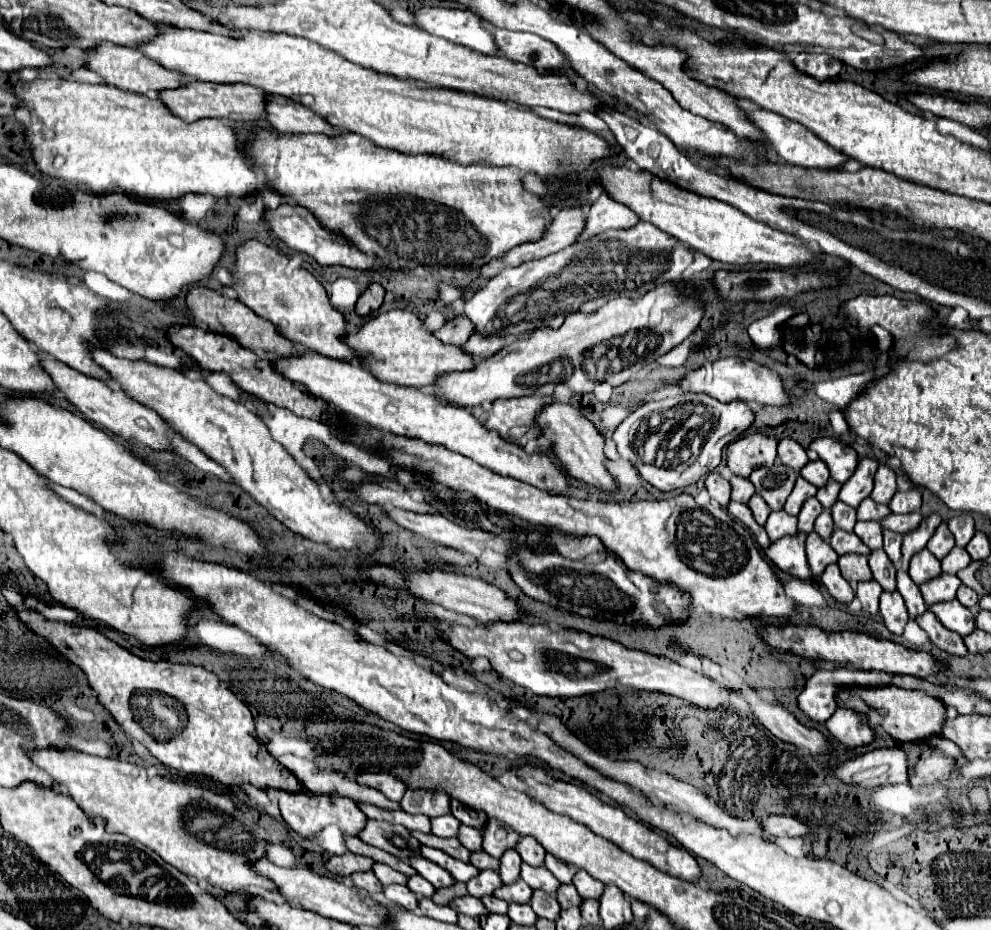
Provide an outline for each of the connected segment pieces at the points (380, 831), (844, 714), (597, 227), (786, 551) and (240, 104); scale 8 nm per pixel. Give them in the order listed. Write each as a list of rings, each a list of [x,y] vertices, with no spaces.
[[[367,820],[365,828],[357,834],[365,844],[381,848],[399,860],[409,860],[409,856],[419,856],[417,848],[419,842],[409,836],[409,830],[405,826],[397,824],[387,824],[387,822],[377,822],[377,820]]]
[[[843,708],[833,712],[833,716],[825,722],[825,728],[837,750],[851,752],[855,748],[867,746],[873,740],[873,732],[865,724],[865,720],[861,720],[857,712],[849,712]]]
[[[603,192],[599,196],[599,200],[589,208],[589,216],[587,216],[587,228],[581,234],[581,240],[591,238],[593,234],[601,234],[609,228],[631,228],[639,222],[639,216],[629,210],[625,204],[613,200],[607,192]]]
[[[797,532],[793,536],[785,536],[777,542],[773,542],[769,548],[763,550],[763,554],[783,572],[805,580],[811,570],[805,556],[805,532]]]
[[[193,82],[189,88],[175,88],[173,92],[163,92],[161,100],[173,114],[183,118],[185,122],[197,122],[201,118],[229,118],[237,122],[255,122],[265,114],[267,94],[261,88],[249,88],[247,84]]]

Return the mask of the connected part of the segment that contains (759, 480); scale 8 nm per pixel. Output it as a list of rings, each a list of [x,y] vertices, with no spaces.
[[[775,462],[771,468],[763,466],[753,470],[749,480],[753,482],[755,492],[767,502],[771,510],[781,510],[795,486],[797,472],[789,466],[783,466],[781,462]]]

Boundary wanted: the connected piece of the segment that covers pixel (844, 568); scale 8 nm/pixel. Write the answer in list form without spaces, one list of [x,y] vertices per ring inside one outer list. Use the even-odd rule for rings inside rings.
[[[843,554],[843,556],[839,556],[839,562],[837,564],[841,568],[843,578],[851,586],[873,578],[871,576],[871,570],[869,570],[869,564],[867,564],[867,558],[861,556],[861,554]]]

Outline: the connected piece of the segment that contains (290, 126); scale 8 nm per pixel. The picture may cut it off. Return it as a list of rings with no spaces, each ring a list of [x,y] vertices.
[[[273,96],[273,108],[265,116],[271,126],[281,134],[327,134],[337,136],[337,130],[313,110],[293,104],[281,96]]]

